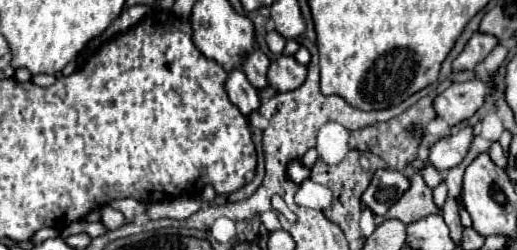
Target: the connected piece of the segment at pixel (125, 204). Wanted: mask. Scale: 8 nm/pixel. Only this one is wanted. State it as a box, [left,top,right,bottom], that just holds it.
[110,198,147,222]

